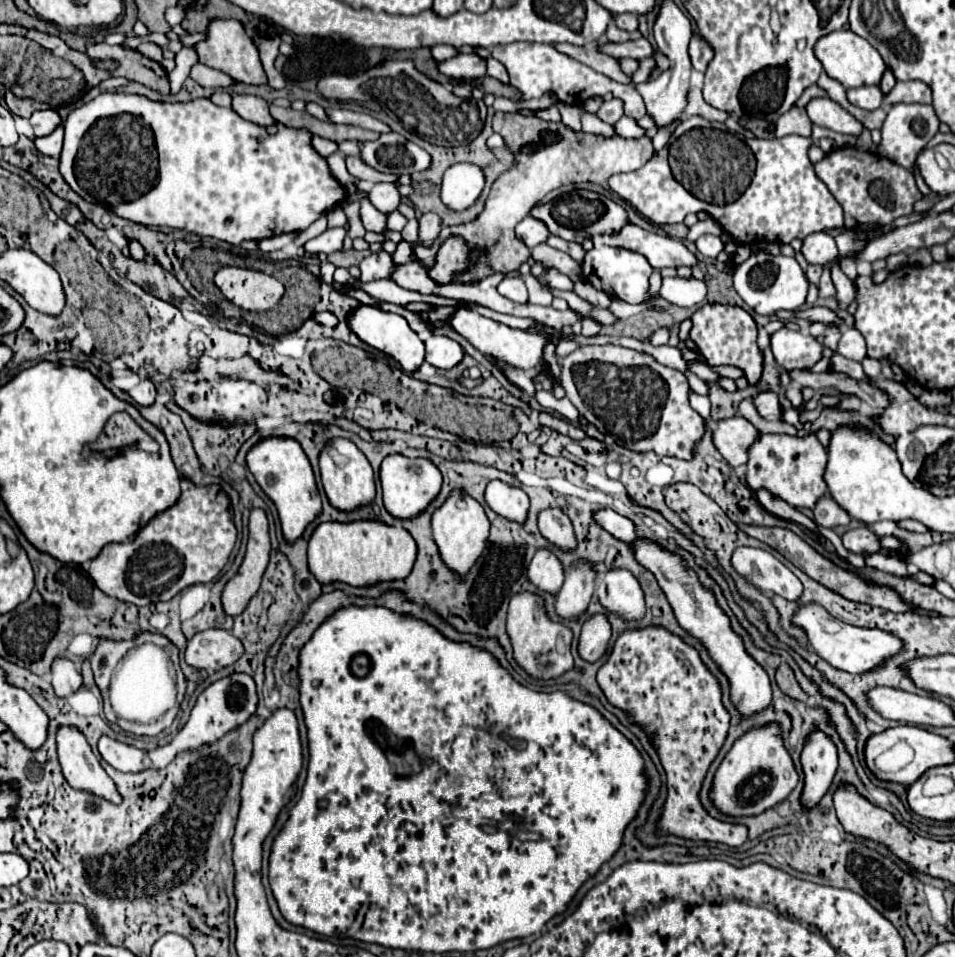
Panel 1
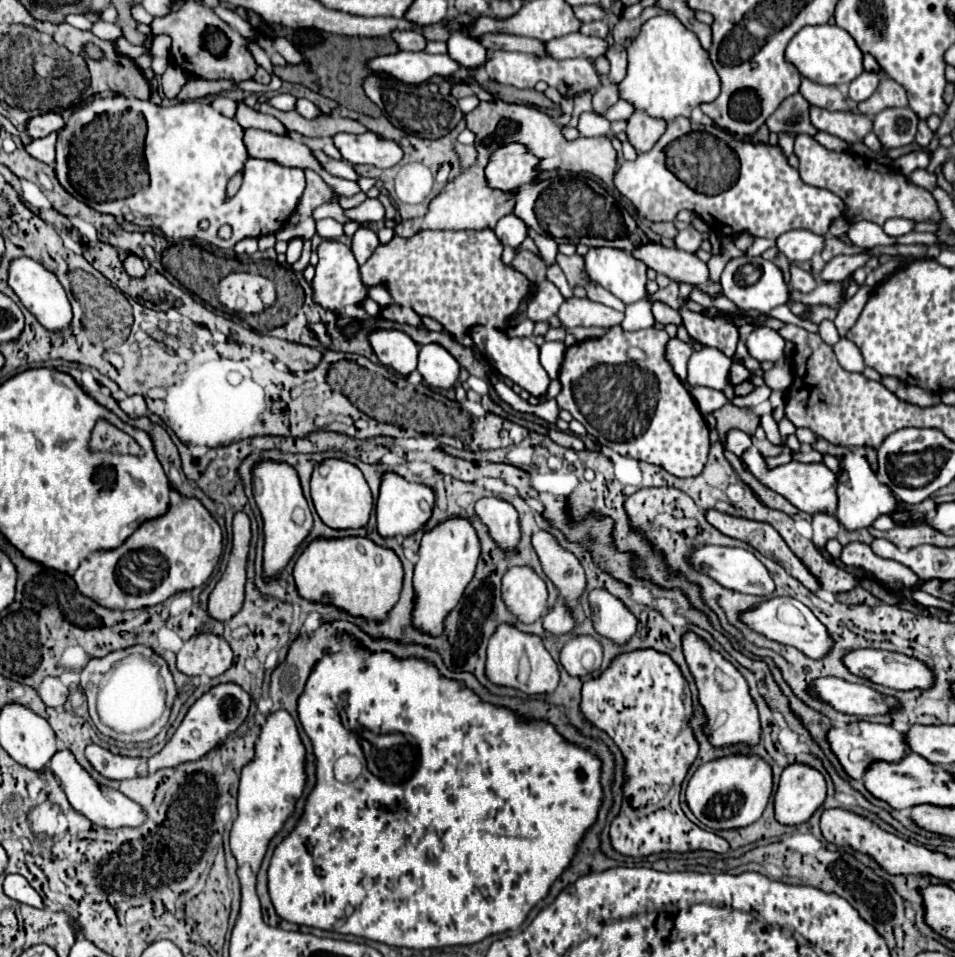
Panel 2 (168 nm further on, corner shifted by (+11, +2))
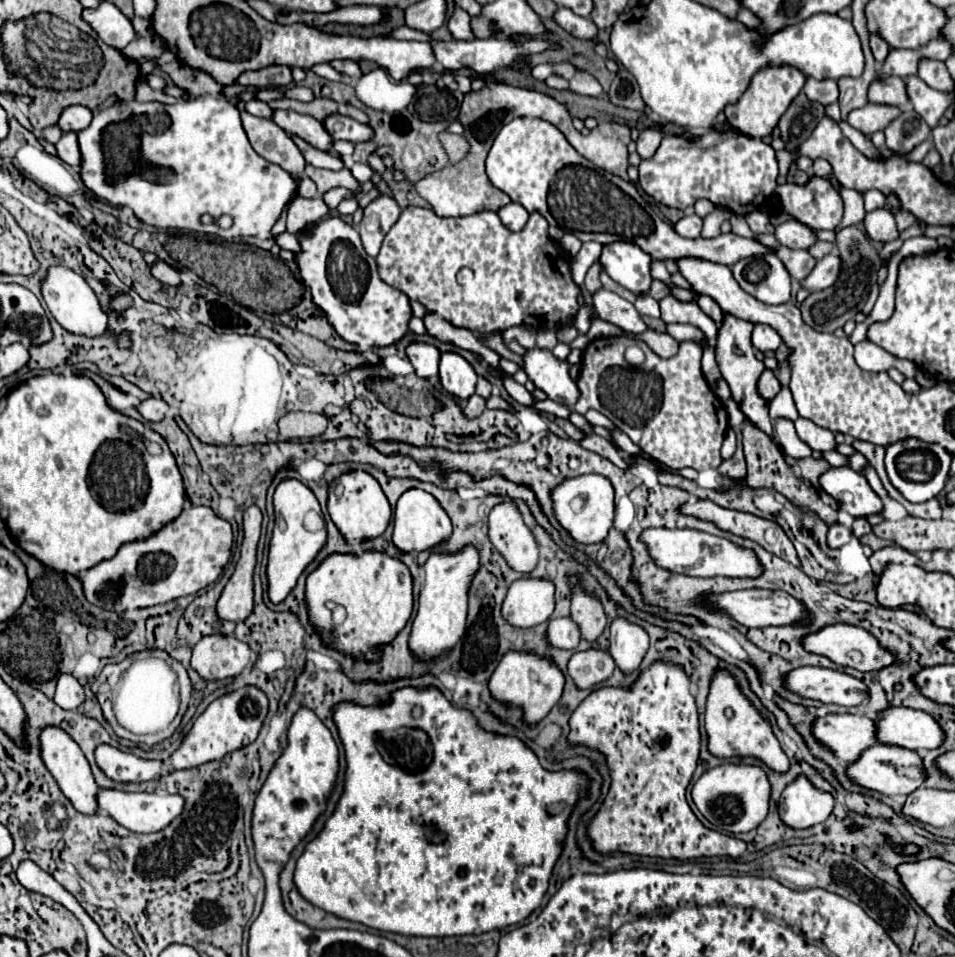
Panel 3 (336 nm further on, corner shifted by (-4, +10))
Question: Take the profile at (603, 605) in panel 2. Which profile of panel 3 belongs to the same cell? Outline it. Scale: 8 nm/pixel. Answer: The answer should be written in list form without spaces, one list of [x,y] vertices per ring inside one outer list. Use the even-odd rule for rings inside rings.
[[[617,618],[611,624],[609,640],[611,640],[609,654],[615,660],[615,666],[623,674],[631,674],[633,670],[637,670],[649,648],[647,632],[641,626],[635,626],[623,618]]]

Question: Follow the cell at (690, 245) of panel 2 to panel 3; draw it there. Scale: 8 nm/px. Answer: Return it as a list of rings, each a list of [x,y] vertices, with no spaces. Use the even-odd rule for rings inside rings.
[[[697,214],[683,216],[677,224],[673,224],[673,230],[683,238],[699,238],[701,228],[703,228],[703,220]]]

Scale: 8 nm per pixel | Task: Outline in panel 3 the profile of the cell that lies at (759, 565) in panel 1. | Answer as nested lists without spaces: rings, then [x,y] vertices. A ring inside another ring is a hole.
[[[647,528],[641,532],[639,540],[647,546],[649,556],[659,568],[679,572],[685,576],[731,576],[747,578],[759,576],[763,570],[755,552],[745,550],[729,542],[727,538],[711,536],[699,530],[667,530],[667,528]]]

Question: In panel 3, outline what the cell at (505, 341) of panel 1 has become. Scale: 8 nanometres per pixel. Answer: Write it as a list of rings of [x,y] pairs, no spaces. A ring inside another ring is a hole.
[[[527,350],[523,356],[529,380],[553,402],[573,406],[579,400],[579,388],[569,376],[569,364],[557,360],[549,350]]]

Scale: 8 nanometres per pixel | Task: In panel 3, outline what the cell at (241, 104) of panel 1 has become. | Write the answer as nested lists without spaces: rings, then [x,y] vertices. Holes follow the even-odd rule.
[[[275,110],[273,122],[277,126],[281,126],[287,134],[299,136],[305,142],[309,142],[311,146],[315,146],[315,148],[319,148],[323,152],[333,152],[331,136],[323,128],[323,124],[319,120],[315,120],[313,116],[305,116],[305,114],[297,114],[297,112],[287,112],[287,110]]]

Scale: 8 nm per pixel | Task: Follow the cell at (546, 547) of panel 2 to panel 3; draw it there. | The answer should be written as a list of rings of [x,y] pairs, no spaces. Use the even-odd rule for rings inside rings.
[[[577,588],[573,590],[571,600],[571,620],[579,626],[581,638],[585,638],[587,642],[595,642],[607,626],[601,602]]]

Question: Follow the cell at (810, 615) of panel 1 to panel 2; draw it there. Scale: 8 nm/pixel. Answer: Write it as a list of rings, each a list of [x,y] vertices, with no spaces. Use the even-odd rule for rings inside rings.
[[[770,598],[762,604],[758,604],[756,608],[748,610],[742,614],[742,620],[756,632],[764,634],[770,640],[776,640],[780,644],[788,644],[798,648],[802,654],[806,654],[812,660],[822,660],[830,654],[830,650],[834,648],[834,640],[828,634],[826,626],[814,616],[814,612],[802,604],[796,598]]]

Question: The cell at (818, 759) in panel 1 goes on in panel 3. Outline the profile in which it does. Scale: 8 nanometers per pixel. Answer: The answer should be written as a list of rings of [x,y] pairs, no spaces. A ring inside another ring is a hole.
[[[799,776],[781,794],[779,818],[793,830],[811,828],[829,818],[833,804],[831,794],[817,790],[805,776]]]

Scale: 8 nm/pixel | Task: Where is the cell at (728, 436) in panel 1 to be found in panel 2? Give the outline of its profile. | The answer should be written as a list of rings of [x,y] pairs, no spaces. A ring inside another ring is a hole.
[[[728,430],[728,432],[726,432],[724,448],[730,450],[730,452],[734,452],[738,458],[740,458],[742,452],[744,452],[746,448],[750,448],[750,446],[752,446],[752,438],[750,438],[746,432],[742,432],[742,430]]]

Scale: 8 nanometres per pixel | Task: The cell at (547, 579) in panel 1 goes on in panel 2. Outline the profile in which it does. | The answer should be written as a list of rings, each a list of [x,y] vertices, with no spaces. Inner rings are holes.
[[[514,566],[504,574],[502,596],[512,614],[526,624],[542,618],[546,612],[546,582],[530,566]]]

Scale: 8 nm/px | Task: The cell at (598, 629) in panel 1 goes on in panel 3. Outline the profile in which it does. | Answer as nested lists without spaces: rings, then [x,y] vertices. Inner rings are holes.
[[[585,650],[575,652],[567,664],[567,674],[573,678],[579,690],[591,690],[593,686],[605,682],[615,670],[615,662],[607,652]]]

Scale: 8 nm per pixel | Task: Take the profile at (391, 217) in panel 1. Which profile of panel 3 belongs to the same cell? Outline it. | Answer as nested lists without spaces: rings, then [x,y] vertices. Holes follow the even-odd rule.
[[[333,188],[323,194],[323,202],[329,206],[329,210],[335,210],[343,198],[353,198],[353,192],[349,192],[347,188]]]

